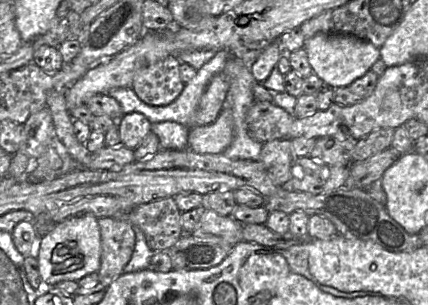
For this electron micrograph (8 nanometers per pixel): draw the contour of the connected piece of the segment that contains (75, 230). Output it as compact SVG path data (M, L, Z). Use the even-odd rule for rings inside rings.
M91 214L78 215L55 225L39 238L36 245L39 272L45 287L61 281L78 281L98 272L101 266L101 235L98 218Z

